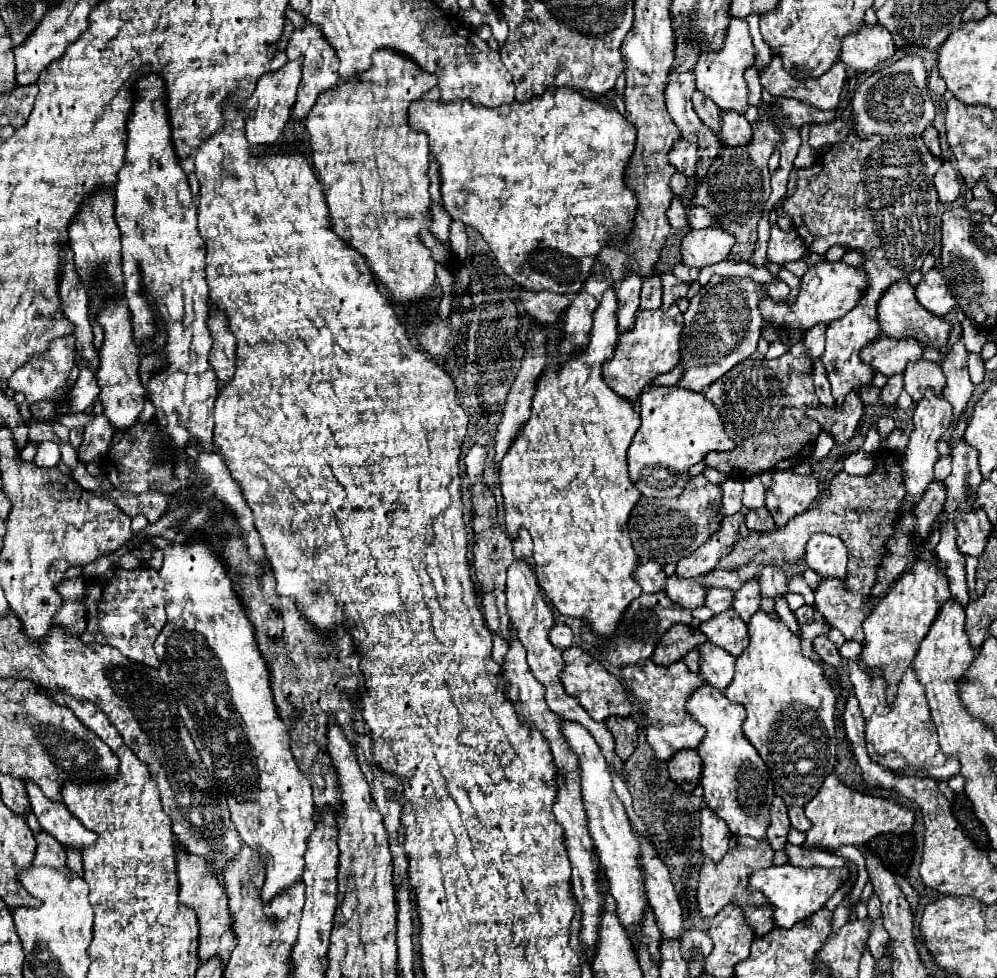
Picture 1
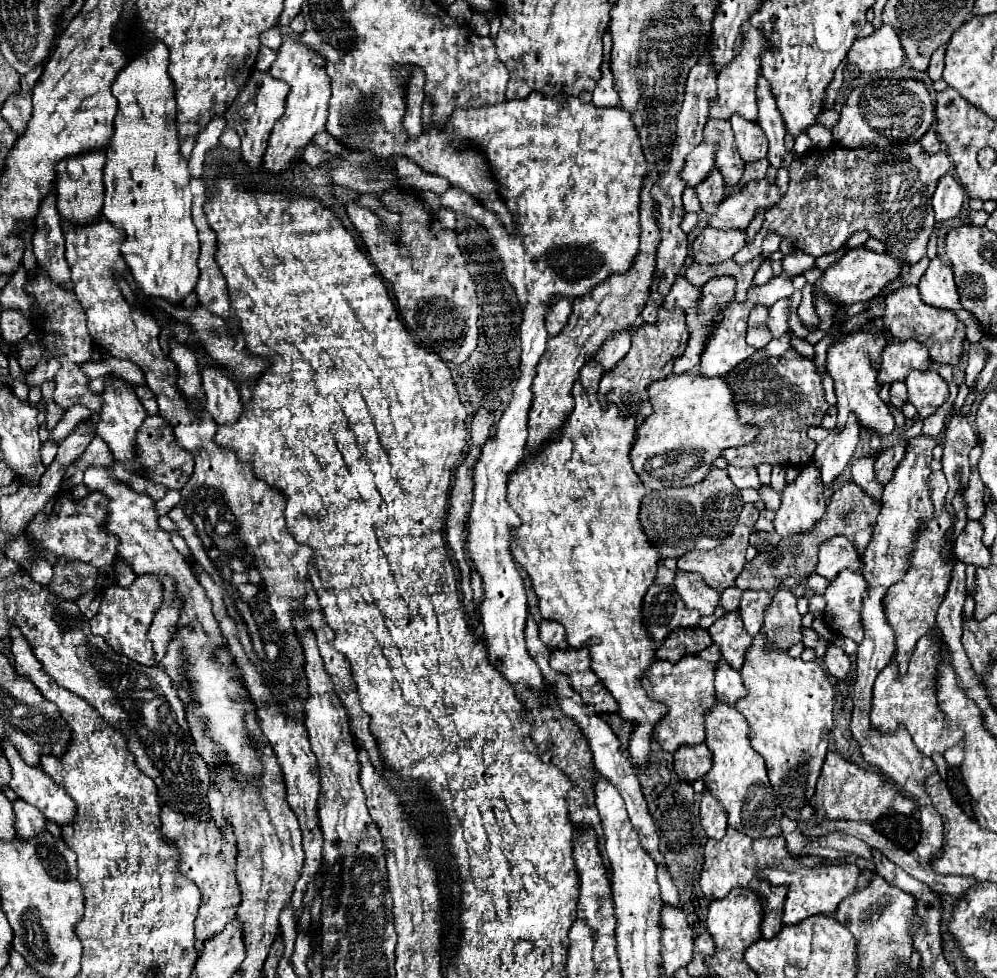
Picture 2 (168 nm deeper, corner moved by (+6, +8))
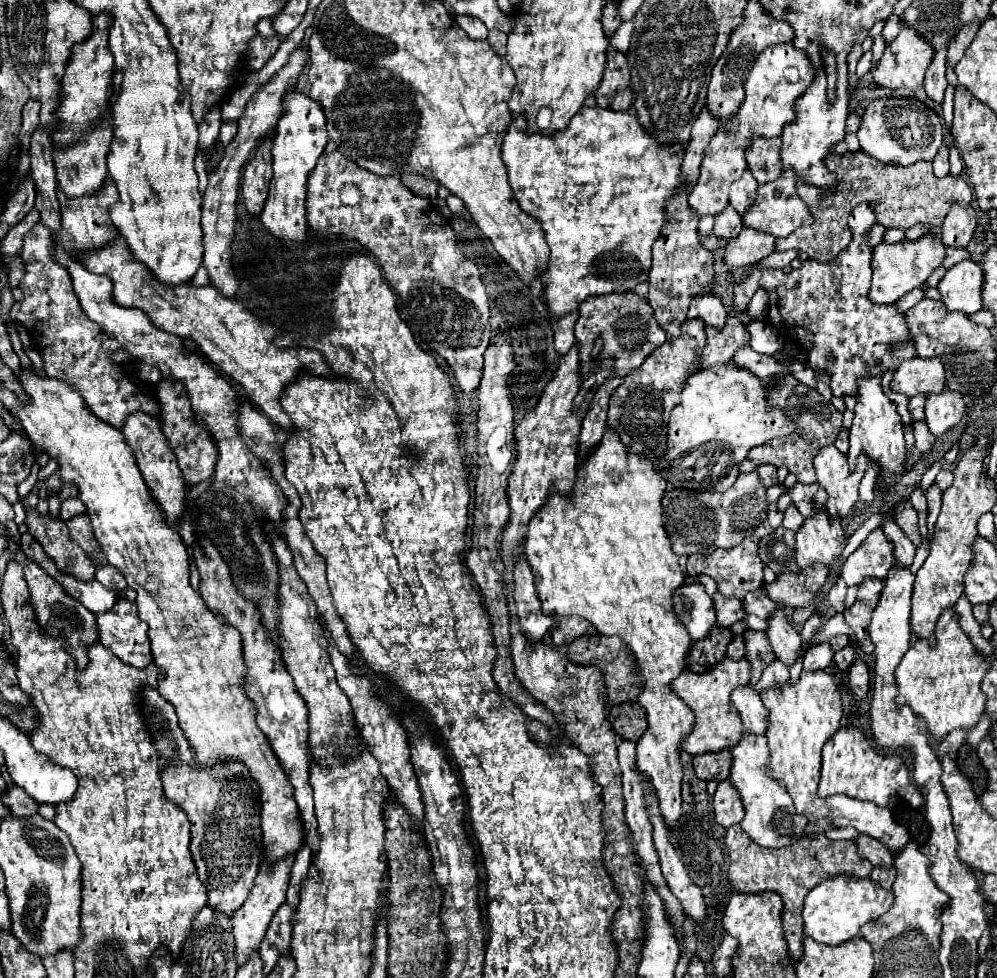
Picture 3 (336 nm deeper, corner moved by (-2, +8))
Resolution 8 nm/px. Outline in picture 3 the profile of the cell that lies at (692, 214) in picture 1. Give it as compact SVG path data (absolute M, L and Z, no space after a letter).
M791 171L783 173L773 183L761 185L757 191L759 191L759 197L757 197L755 205L743 217L745 227L753 227L757 231L765 231L765 233L771 233L775 237L787 237L795 229L799 229L801 225L811 225L813 223L813 215L811 215L809 207L805 205L805 201L801 201L801 197L795 191L795 177L793 177Z

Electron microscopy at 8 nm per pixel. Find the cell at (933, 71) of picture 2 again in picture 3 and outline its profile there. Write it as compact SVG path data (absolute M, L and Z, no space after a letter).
M973 21L973 23L969 23L969 25L963 25L963 29L961 29L961 31L957 33L957 37L951 41L949 53L947 53L947 65L949 65L949 67L953 67L953 65L959 63L959 59L961 59L963 53L965 53L965 49L971 45L971 41L973 41L979 25L981 25L981 23L977 23L977 21Z

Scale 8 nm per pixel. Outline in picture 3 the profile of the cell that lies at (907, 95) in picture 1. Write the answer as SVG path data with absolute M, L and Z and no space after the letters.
M879 99L871 101L863 125L857 131L863 153L879 159L885 165L913 165L917 161L933 161L943 145L943 125L937 113L917 99Z

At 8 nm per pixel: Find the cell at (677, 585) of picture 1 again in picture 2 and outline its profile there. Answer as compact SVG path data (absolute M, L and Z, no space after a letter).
M677 571L673 585L685 607L697 609L701 615L713 615L715 607L719 605L719 593L709 587L699 573Z

